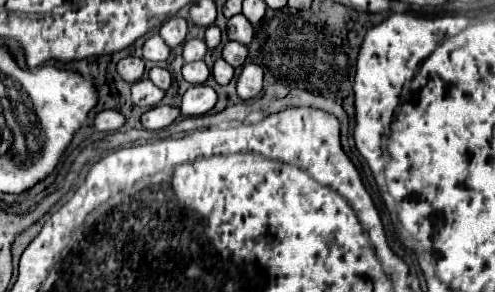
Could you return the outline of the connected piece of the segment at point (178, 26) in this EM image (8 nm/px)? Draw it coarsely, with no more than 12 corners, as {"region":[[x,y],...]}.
{"region":[[169,18],[159,36],[171,48],[187,38],[187,20]]}

